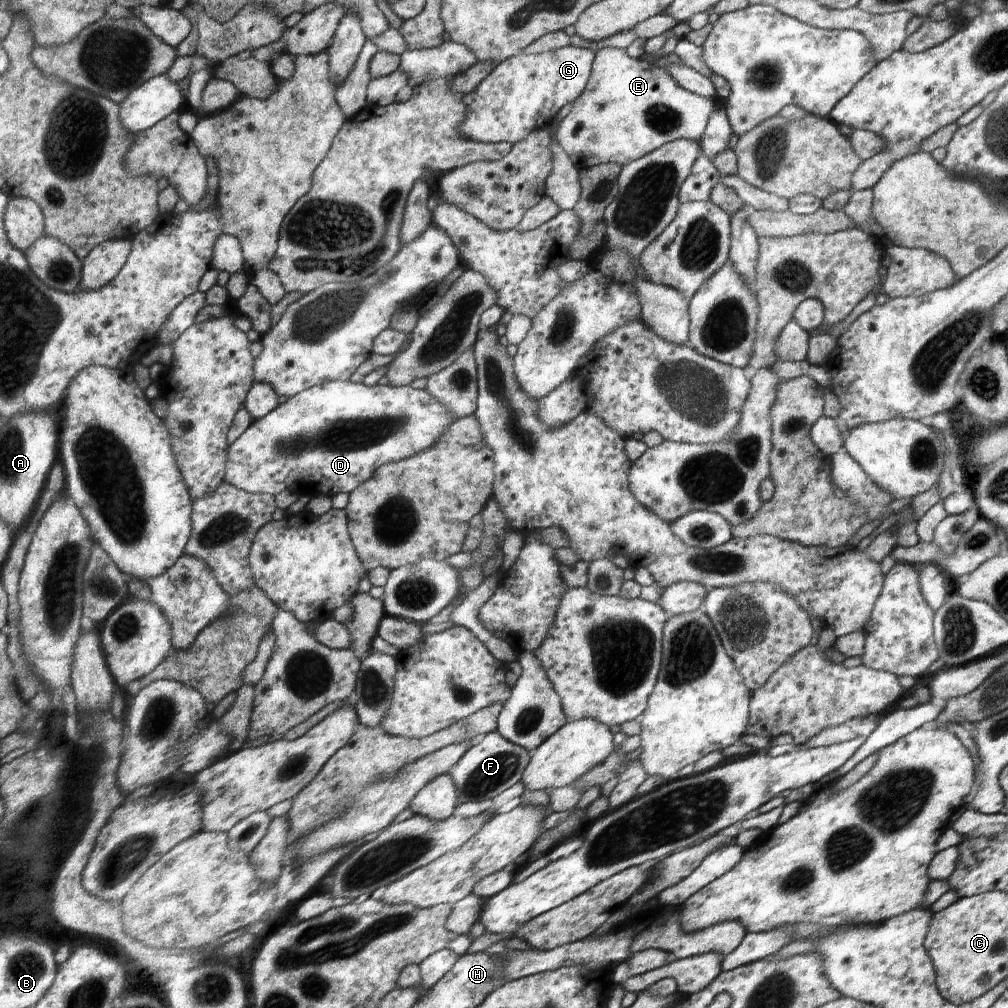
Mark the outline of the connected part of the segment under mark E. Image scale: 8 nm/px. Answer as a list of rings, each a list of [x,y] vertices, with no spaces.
[[[608,46],[595,52],[590,82],[574,103],[570,113],[556,123],[554,140],[555,144],[568,154],[570,162],[577,169],[608,163],[626,166],[673,140],[700,142],[716,110],[716,100],[690,92],[666,69],[628,56],[625,49]]]

